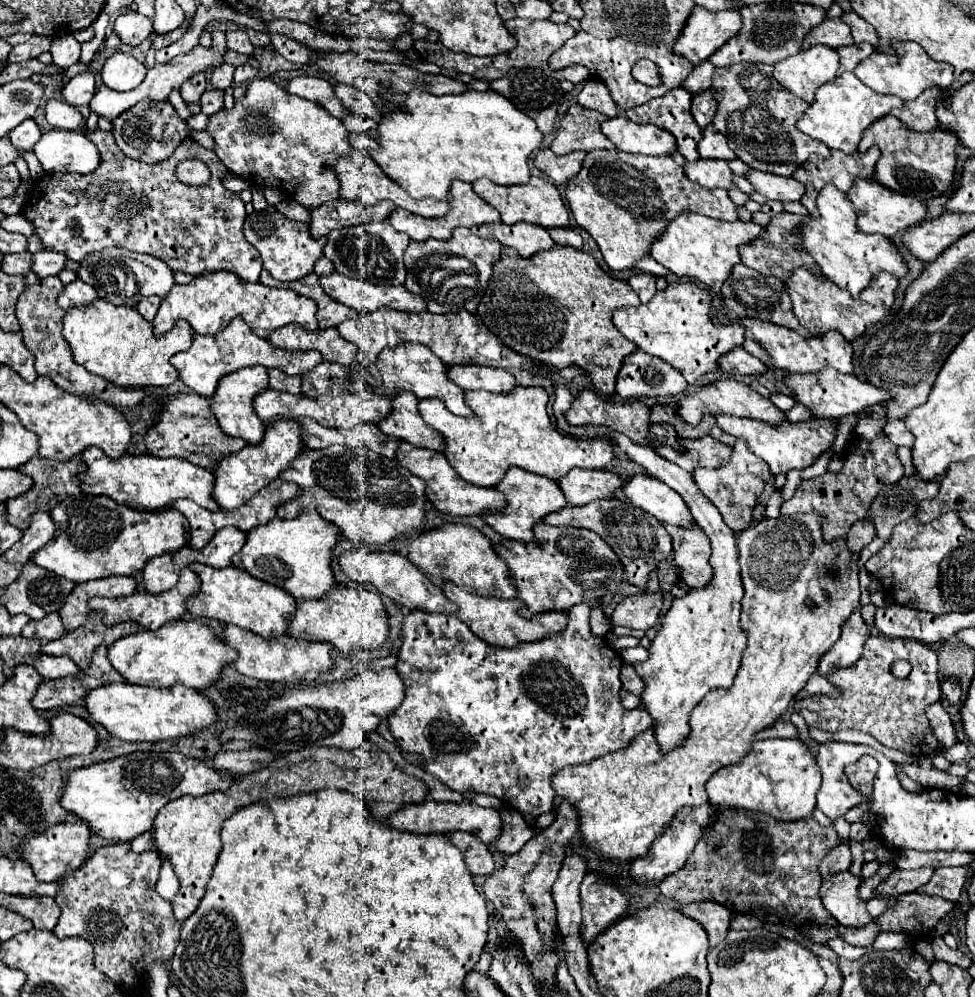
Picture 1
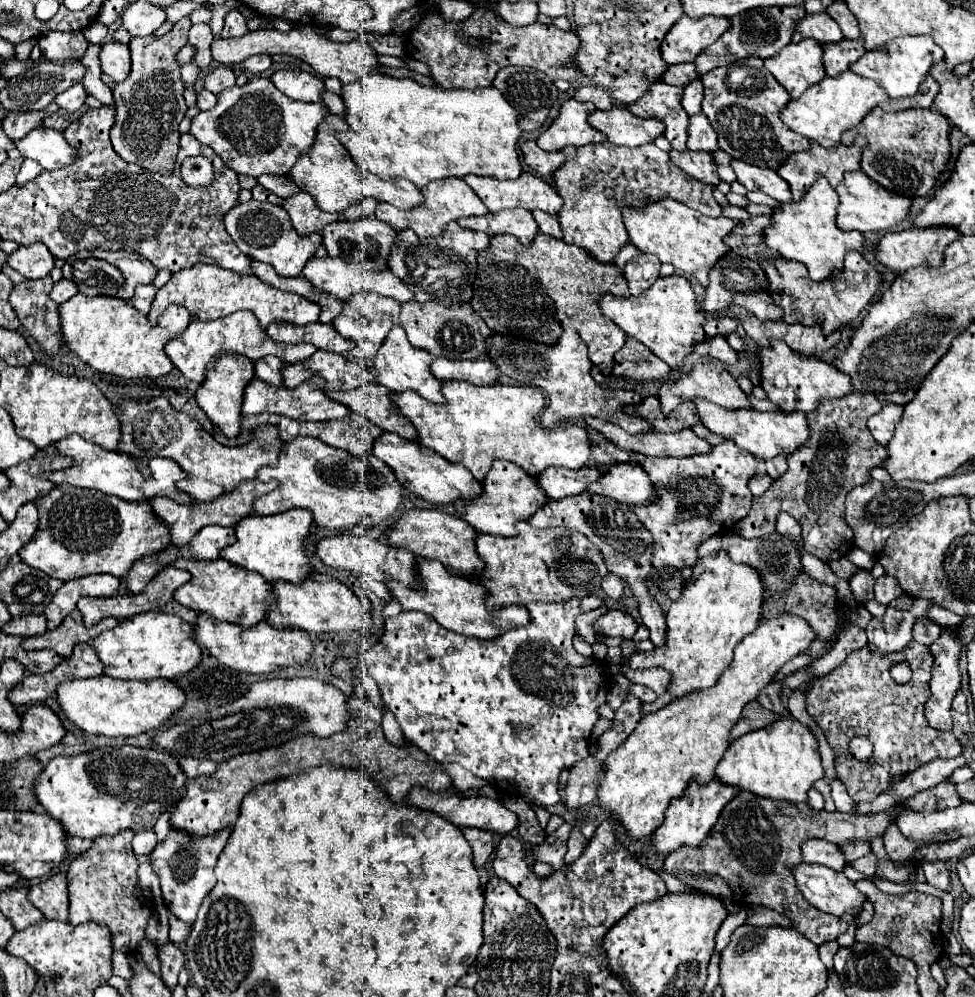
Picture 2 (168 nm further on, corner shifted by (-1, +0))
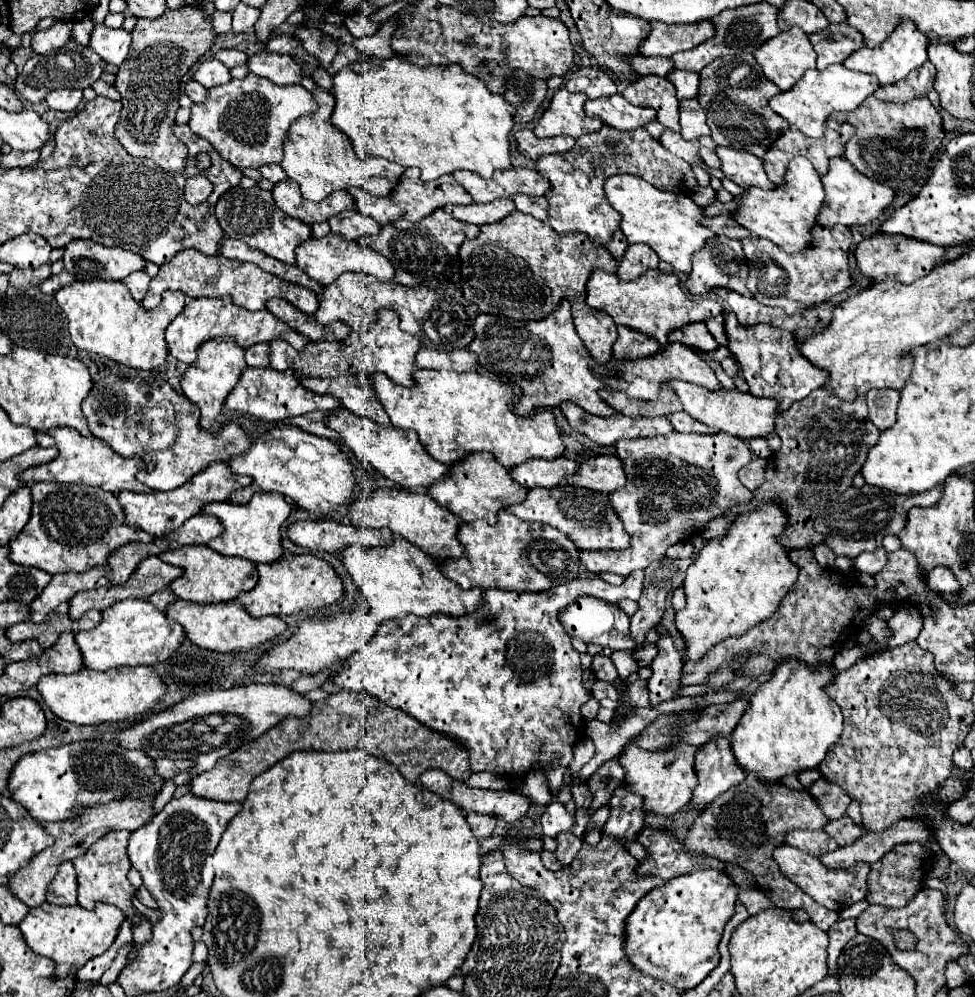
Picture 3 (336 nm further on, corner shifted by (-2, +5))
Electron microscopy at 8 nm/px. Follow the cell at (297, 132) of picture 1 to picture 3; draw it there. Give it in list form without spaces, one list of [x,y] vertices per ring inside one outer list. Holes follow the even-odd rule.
[[[249,73],[245,79],[231,79],[229,83],[207,89],[207,99],[191,107],[189,127],[195,135],[205,137],[233,167],[259,169],[279,163],[279,157],[283,157],[283,137],[291,121],[311,113],[311,109],[315,109],[315,101],[301,85],[281,87]]]

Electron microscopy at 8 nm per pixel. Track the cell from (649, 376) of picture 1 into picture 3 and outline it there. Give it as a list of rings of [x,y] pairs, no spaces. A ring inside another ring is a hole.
[[[619,325],[617,327],[619,331],[619,337],[613,345],[613,355],[617,359],[637,359],[637,357],[645,357],[645,355],[651,355],[651,353],[657,353],[659,351],[659,341],[647,337],[645,333],[639,333],[631,327],[625,327],[625,325]]]

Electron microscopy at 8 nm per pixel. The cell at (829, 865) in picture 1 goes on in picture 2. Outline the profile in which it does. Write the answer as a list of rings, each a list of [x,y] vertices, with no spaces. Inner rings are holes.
[[[810,840],[810,842],[804,842],[802,846],[802,860],[806,864],[822,864],[822,866],[828,866],[836,872],[840,872],[846,864],[844,860],[844,852],[832,844],[832,842],[826,842],[826,840]]]

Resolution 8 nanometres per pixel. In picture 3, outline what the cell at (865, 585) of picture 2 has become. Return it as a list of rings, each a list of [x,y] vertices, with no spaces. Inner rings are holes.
[[[879,547],[871,553],[861,553],[857,559],[855,559],[855,567],[859,573],[869,573],[869,575],[875,575],[877,571],[881,571],[887,563],[887,549],[885,547]]]

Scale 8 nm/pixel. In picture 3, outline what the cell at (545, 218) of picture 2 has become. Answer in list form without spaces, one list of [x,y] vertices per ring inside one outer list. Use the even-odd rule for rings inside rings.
[[[513,195],[511,199],[513,199],[513,203],[517,205],[517,209],[519,209],[519,211],[529,213],[529,215],[533,215],[535,219],[541,219],[541,221],[545,221],[545,219],[547,219],[547,209],[549,209],[549,205],[547,205],[547,199],[545,199],[545,197]]]

